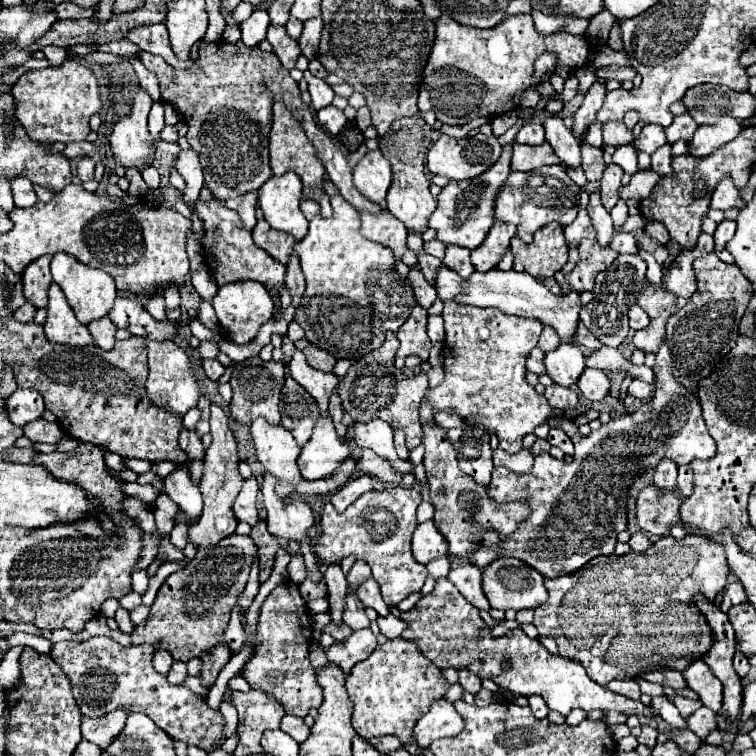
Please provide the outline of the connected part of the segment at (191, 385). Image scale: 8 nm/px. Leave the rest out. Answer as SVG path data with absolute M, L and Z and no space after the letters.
M148 341L148 365L150 365L150 375L146 381L146 391L152 403L178 415L184 415L186 411L196 407L200 399L200 387L192 373L190 359L182 347L178 347L174 341L162 341L162 343Z

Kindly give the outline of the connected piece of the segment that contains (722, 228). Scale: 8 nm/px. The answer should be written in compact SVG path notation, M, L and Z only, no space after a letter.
M722 221L714 233L714 253L724 261L724 263L734 263L734 257L730 257L730 253L726 251L726 243L734 237L736 231L736 223L734 221Z

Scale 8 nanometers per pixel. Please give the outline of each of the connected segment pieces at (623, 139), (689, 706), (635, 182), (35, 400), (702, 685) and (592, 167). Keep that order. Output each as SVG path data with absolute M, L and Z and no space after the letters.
M624 121L604 123L604 143L606 143L606 145L620 147L620 145L626 145L626 143L632 143L632 141L634 141L632 129L628 129L628 127L624 125Z
M672 695L672 697L668 697L674 705L676 705L676 709L680 711L680 715L686 719L686 717L690 717L696 709L700 709L702 707L702 703L698 701L698 699L686 699L686 697L680 697L680 695Z
M638 171L632 175L632 181L626 189L620 189L620 195L624 195L624 199L646 199L652 191L654 181L658 181L660 177L652 171Z
M18 389L14 391L8 401L8 413L10 413L10 421L18 427L24 427L30 421L36 421L42 417L44 413L44 401L40 397L38 391L34 389Z
M694 661L694 665L688 665L682 671L688 689L698 693L700 701L718 713L722 709L722 683L712 675L708 665L704 661Z
M586 149L582 155L582 169L588 181L600 181L602 173L606 169L602 161L602 151L600 149Z

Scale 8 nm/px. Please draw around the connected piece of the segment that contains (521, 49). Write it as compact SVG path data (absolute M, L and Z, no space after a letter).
M530 15L506 17L506 21L494 29L476 29L476 27L460 25L452 17L440 17L436 21L436 41L432 45L432 53L430 53L430 59L424 69L418 109L434 111L438 121L448 123L448 125L464 125L476 117L492 119L494 115L514 111L520 103L520 95L532 83L534 61L544 51L554 53L558 57L558 65L568 65L572 69L580 69L588 61L588 47L586 47L586 39L582 35L554 33L554 35L542 37L540 33L536 33Z

